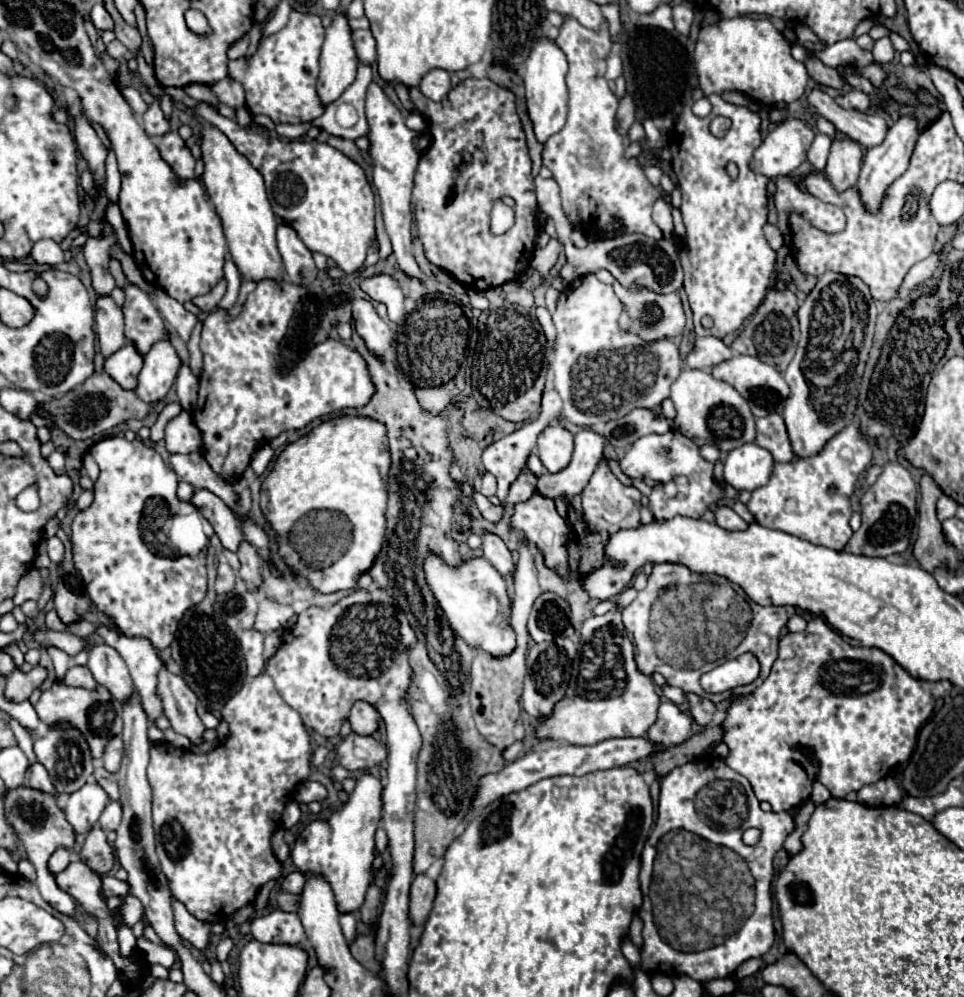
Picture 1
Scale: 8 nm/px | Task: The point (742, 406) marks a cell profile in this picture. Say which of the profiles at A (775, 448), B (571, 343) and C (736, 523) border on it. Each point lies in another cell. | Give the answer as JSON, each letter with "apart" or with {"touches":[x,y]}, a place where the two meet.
{"A":{"touches":[754,429]},"B":{"touches":[674,381]},"C":"apart"}

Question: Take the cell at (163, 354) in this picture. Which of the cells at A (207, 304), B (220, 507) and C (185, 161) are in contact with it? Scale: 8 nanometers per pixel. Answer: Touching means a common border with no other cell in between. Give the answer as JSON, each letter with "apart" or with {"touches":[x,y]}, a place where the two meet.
{"A":"apart","B":"apart","C":"apart"}

